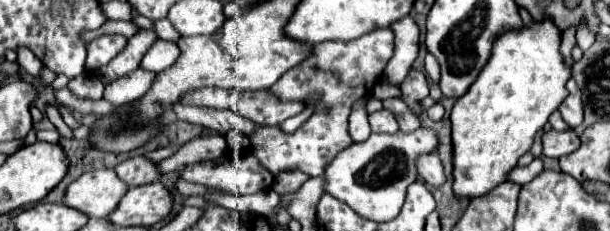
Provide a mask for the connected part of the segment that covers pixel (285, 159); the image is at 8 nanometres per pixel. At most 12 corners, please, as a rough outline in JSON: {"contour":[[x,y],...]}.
{"contour":[[391,29],[315,45],[271,87],[321,93],[291,135],[257,125],[249,151],[273,175],[319,177],[353,143],[351,105],[393,57]]}

